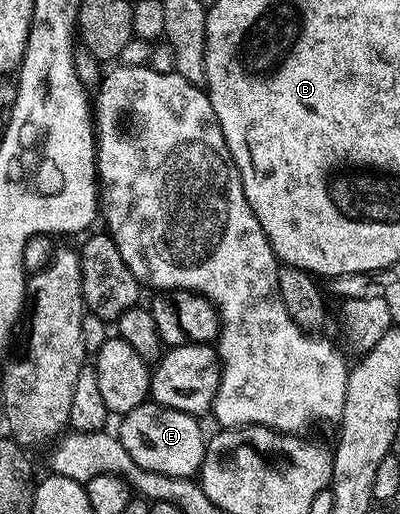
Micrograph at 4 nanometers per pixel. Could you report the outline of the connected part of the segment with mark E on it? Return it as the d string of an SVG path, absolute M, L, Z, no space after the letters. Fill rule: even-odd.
M154 400L142 402L133 412L118 419L119 442L149 472L161 472L165 476L195 478L200 473L203 457L207 451L205 433L199 427L200 419L194 414L186 414L168 406L160 406Z

